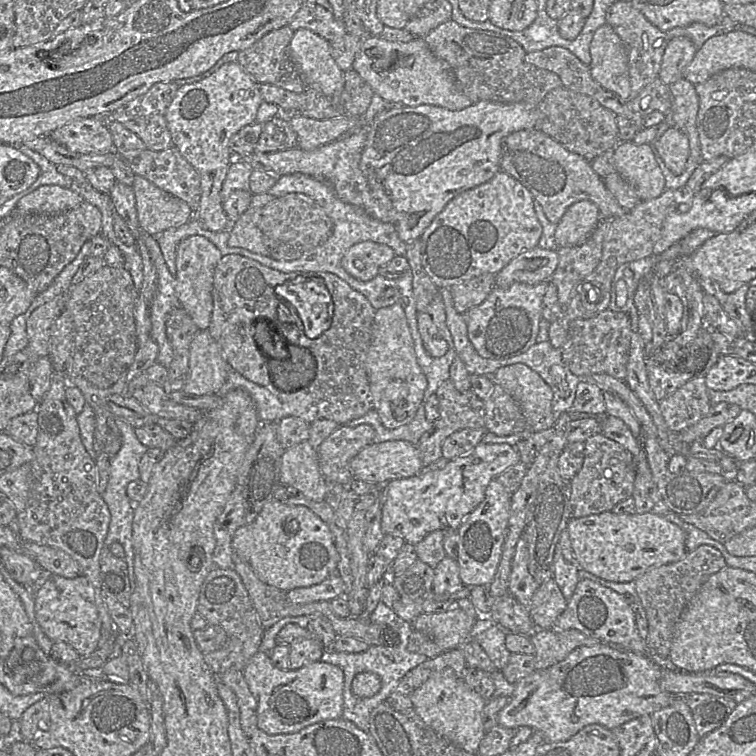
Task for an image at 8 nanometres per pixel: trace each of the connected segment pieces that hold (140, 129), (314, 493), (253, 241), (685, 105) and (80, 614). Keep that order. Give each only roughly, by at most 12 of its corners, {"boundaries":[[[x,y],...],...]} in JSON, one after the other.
{"boundaries":[[[157,83],[111,112],[148,149],[172,148],[165,113],[178,89]],[[303,441],[286,449],[280,483],[323,501],[327,484],[317,448]],[[253,194],[231,224],[228,245],[270,256],[258,228],[258,211],[272,202]],[[684,78],[669,85],[671,112],[688,138],[690,154],[703,162],[698,131],[699,97]],[[51,575],[35,593],[52,642],[82,657],[101,638],[96,590],[84,576]]]}

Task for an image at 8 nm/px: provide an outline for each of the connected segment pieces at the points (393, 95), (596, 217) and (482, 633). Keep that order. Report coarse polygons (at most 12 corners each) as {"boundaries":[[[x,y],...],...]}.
{"boundaries":[[[368,36],[353,70],[390,105],[473,104],[422,37]],[[595,203],[572,204],[556,224],[557,246],[581,243],[600,220]],[[476,619],[470,639],[497,670],[511,656],[504,631],[490,619]]]}

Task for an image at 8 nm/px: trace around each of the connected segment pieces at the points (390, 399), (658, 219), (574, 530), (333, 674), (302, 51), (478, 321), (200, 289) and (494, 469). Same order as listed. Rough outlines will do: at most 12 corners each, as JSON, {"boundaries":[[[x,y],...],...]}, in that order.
{"boundaries":[[[400,304],[376,310],[366,370],[387,429],[410,423],[427,379]],[[675,190],[610,221],[600,263],[574,290],[602,296],[580,319],[609,308],[621,265],[653,254]],[[657,514],[572,518],[577,566],[635,581],[687,554]],[[259,651],[242,673],[258,729],[295,733],[342,717],[344,672],[281,670]],[[309,29],[291,41],[308,87],[339,94],[345,72],[331,43]],[[548,281],[495,287],[466,313],[483,358],[537,343]],[[206,237],[183,239],[176,296],[199,331],[213,311],[223,257]],[[480,443],[443,468],[389,481],[381,530],[416,546],[457,531],[520,461]]]}

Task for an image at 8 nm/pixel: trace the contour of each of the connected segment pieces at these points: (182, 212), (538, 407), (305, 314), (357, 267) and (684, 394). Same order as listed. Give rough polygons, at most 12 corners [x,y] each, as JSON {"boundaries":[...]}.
{"boundaries":[[[135,175],[141,230],[150,235],[194,216],[184,200]],[[527,365],[494,383],[518,402],[533,432],[554,426],[552,388]],[[322,278],[277,286],[295,299],[307,337],[330,327],[334,304]],[[385,244],[352,245],[342,267],[369,281],[395,256]],[[703,376],[660,401],[672,433],[696,424],[711,409]]]}

